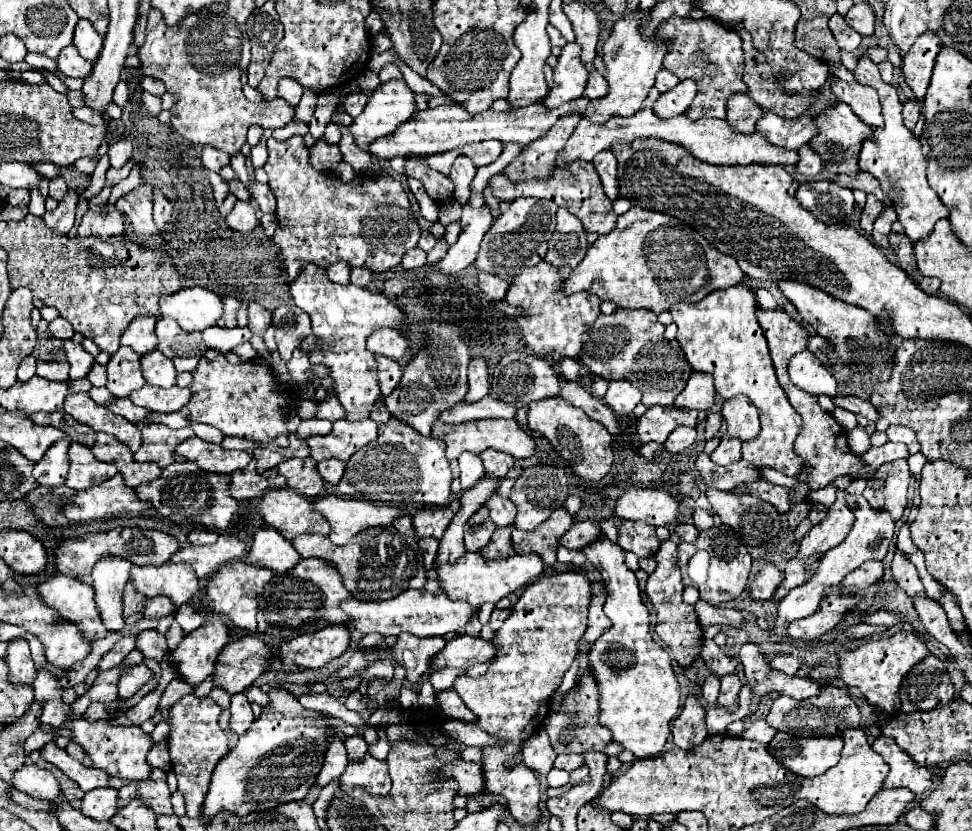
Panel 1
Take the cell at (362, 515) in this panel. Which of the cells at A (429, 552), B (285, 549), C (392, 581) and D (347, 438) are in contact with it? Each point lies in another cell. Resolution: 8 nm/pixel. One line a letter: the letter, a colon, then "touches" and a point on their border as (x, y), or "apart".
A: apart
B: apart
C: touches (357, 534)
D: apart

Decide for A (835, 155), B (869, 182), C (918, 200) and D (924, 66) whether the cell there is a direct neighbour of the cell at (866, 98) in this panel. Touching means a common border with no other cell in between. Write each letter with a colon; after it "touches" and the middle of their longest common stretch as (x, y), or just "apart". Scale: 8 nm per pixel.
A: touches (854, 112)
B: apart
C: touches (879, 101)
D: apart

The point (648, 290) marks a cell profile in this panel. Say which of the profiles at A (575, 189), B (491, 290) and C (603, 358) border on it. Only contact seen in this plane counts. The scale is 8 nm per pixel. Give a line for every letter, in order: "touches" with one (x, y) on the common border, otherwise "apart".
A: touches (611, 228)
B: apart
C: touches (640, 308)

